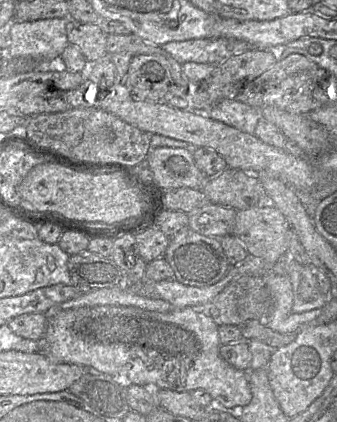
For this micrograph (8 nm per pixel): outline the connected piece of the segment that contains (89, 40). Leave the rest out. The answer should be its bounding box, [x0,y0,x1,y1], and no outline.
[66,19,109,63]

